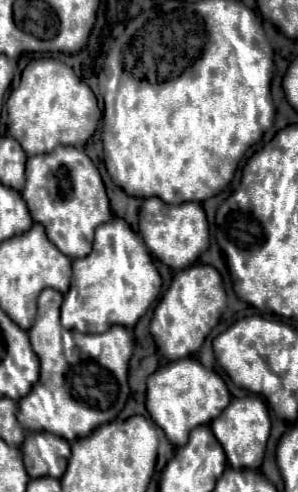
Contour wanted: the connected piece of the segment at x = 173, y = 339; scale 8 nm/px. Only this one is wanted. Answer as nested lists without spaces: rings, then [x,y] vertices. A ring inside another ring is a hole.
[[[199,263],[185,271],[179,271],[173,277],[171,287],[155,307],[151,327],[149,327],[159,353],[169,361],[195,357],[209,331],[219,323],[219,317],[225,311],[225,307],[227,307],[227,297],[215,267]]]

